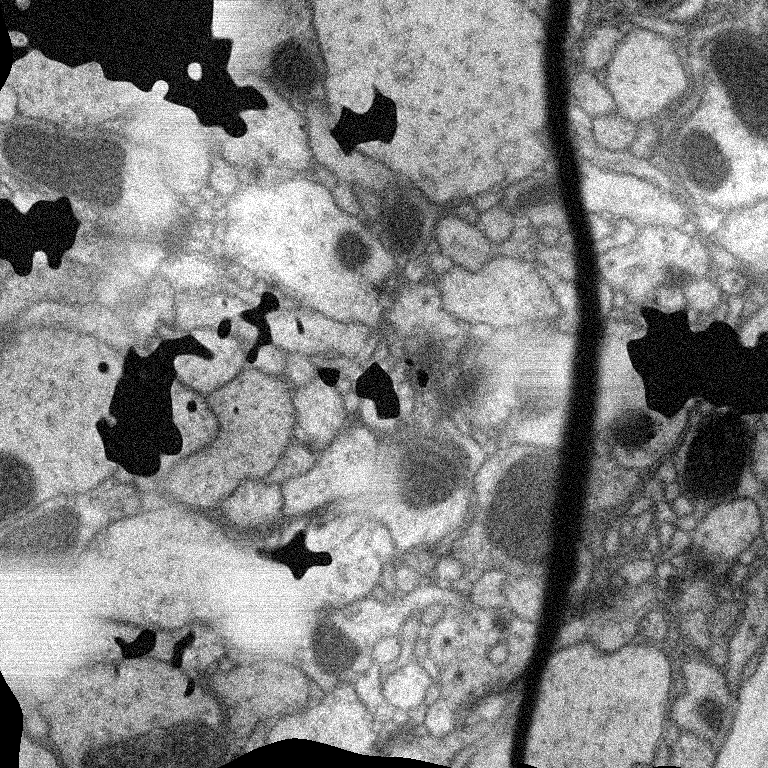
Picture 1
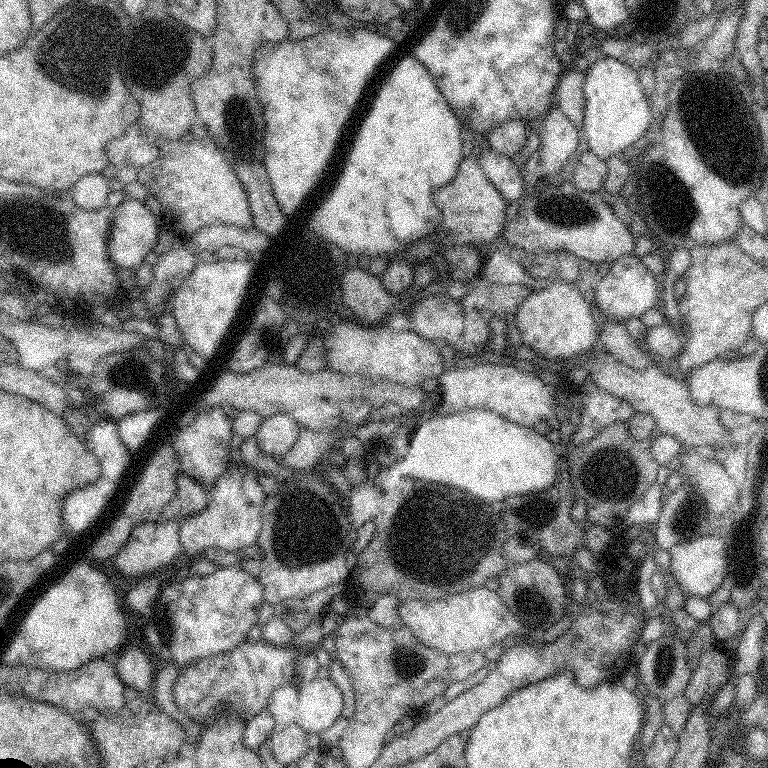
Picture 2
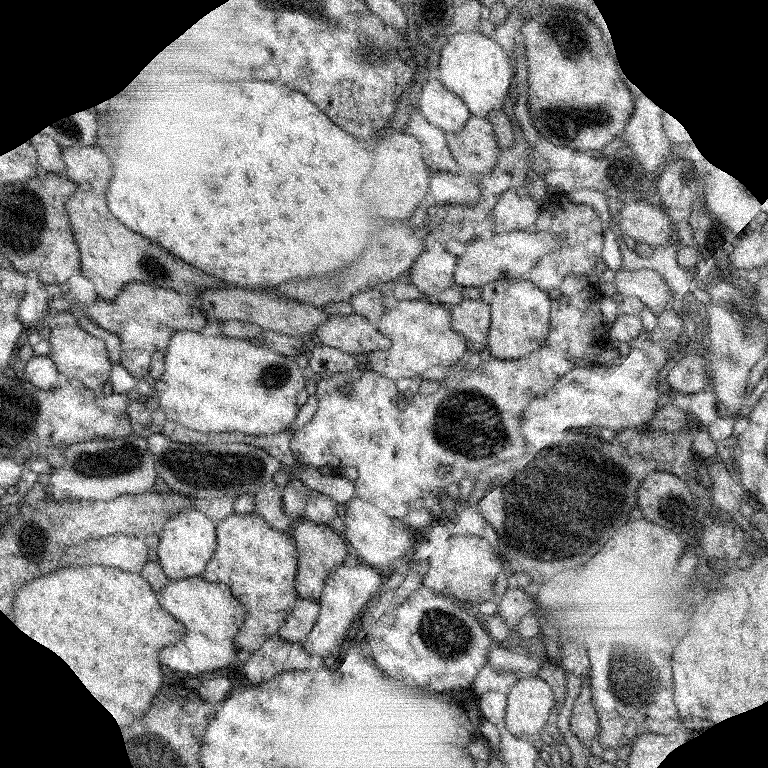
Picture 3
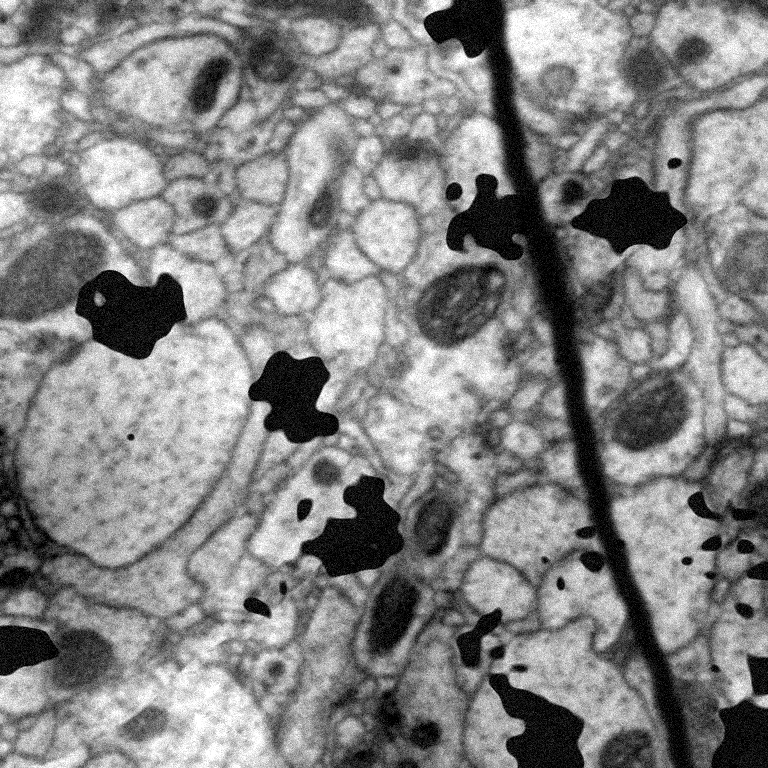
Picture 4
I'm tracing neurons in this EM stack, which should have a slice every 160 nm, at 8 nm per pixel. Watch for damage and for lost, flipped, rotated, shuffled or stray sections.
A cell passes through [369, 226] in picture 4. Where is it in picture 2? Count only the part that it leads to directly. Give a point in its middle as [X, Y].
[556, 323]

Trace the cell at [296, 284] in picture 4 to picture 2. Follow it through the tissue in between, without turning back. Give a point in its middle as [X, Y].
[496, 269]

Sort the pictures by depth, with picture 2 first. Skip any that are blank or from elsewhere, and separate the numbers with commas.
2, 1, 3, 4

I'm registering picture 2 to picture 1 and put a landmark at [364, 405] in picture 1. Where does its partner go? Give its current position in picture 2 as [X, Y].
[260, 462]

